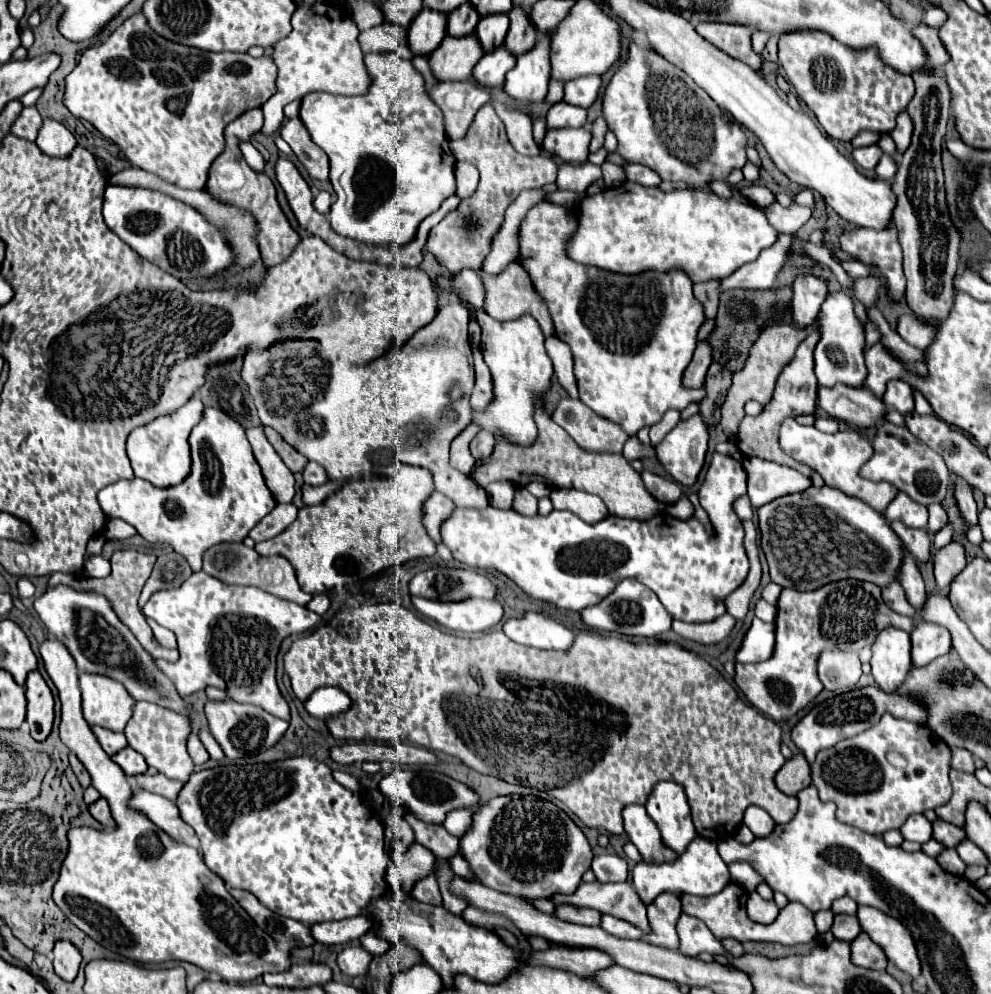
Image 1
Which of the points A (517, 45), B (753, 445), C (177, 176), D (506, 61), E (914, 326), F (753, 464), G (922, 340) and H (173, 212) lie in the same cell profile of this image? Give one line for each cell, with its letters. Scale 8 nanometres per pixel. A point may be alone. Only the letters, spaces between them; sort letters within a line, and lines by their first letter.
A
B
C
D
E G
F
H

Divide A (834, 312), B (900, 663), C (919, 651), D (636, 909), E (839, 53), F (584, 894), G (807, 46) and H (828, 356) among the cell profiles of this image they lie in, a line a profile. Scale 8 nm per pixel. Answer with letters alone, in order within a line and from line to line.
A H
B
C
D F
E G

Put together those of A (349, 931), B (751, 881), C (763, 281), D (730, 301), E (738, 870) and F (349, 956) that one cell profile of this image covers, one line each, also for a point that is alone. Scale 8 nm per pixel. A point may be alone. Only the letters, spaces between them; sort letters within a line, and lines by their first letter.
A
B E
C
D
F

